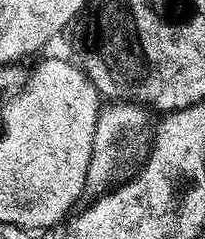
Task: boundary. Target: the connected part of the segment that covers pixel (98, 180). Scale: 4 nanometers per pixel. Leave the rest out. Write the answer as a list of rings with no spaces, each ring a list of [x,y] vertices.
[[[116,101],[101,110],[96,118],[88,176],[84,182],[89,196],[99,197],[119,187],[121,183],[136,178],[152,151],[154,123],[153,120],[148,120],[147,113],[149,114],[135,101]]]

